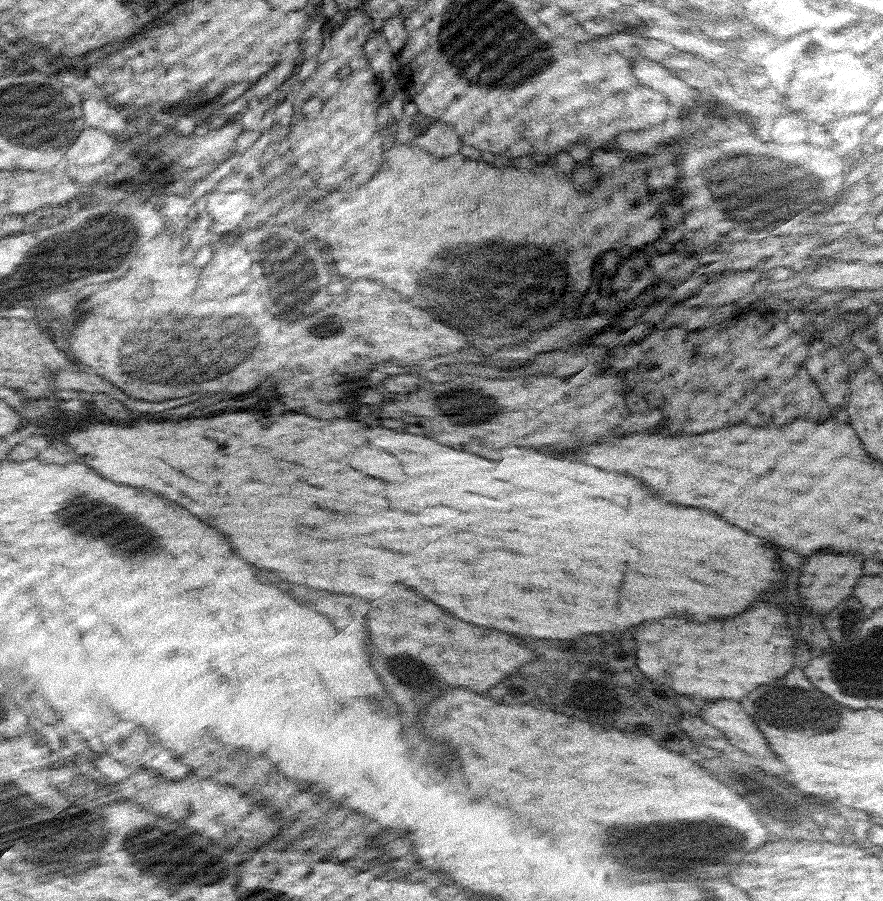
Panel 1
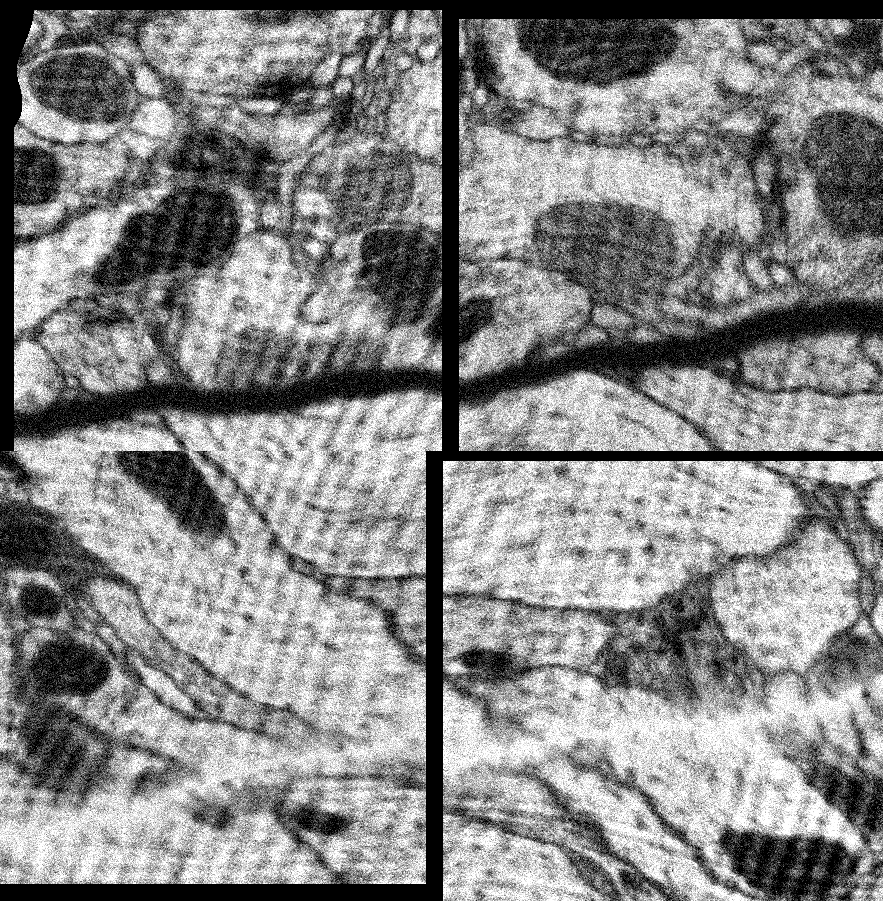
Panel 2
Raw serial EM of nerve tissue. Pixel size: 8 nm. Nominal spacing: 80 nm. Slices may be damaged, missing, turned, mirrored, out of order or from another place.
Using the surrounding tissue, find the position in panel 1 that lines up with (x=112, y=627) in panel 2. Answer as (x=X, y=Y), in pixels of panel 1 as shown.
(x=52, y=709)

